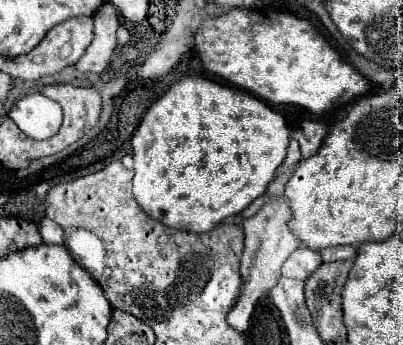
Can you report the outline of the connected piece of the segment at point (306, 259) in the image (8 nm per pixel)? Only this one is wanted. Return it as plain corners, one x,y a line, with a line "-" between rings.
300,246
300,248
294,250
294,252
288,256
288,260
284,262
284,266
282,266
282,276
306,280
320,264
322,264
322,256
320,256
316,250

